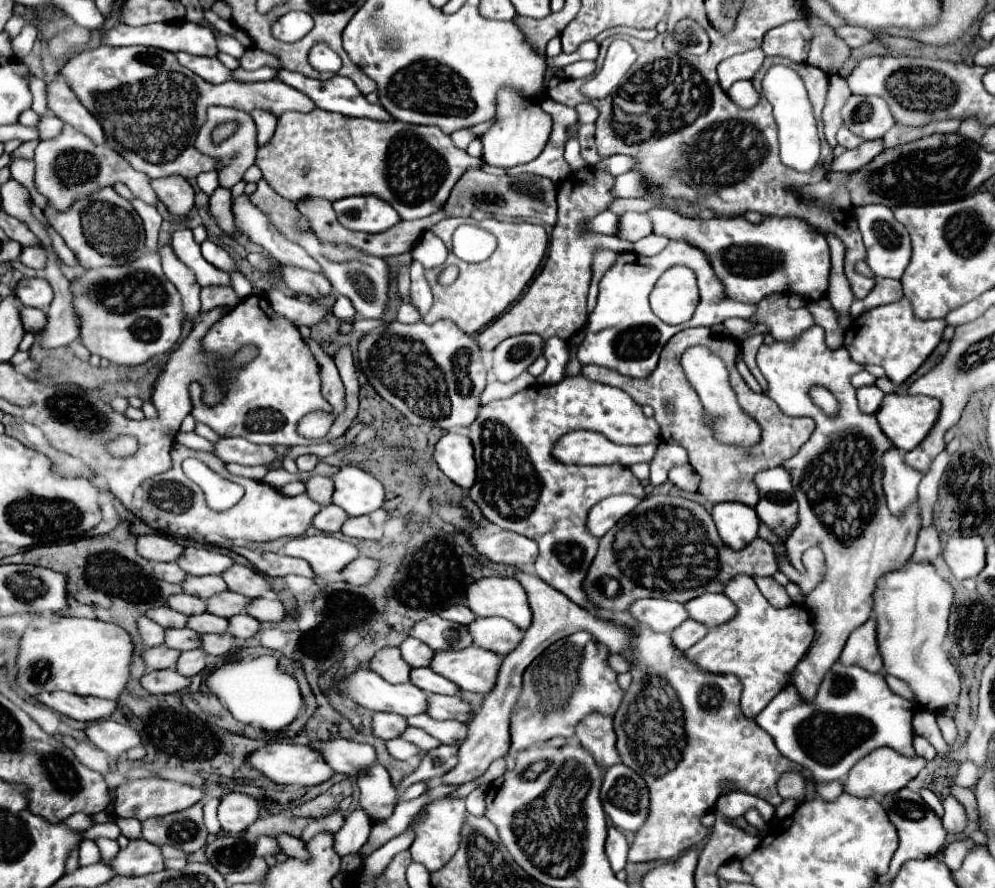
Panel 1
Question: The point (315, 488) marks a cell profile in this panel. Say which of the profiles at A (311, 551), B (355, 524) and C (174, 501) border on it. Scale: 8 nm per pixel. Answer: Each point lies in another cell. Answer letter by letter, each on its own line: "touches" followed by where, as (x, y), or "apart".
A: apart
B: apart
C: touches (312, 500)

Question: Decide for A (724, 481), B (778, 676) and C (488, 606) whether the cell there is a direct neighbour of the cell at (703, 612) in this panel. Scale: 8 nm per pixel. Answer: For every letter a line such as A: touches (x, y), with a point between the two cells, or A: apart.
A: apart
B: touches (730, 618)
C: apart

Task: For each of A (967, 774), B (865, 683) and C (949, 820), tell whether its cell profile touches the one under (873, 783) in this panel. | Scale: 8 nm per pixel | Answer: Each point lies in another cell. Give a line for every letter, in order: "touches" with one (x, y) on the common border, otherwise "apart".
A: apart
B: touches (874, 750)
C: apart

